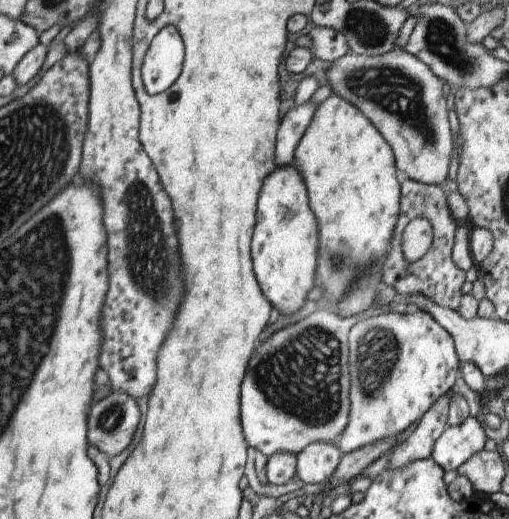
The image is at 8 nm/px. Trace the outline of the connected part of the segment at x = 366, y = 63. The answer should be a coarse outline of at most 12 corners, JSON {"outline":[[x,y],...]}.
{"outline":[[400,48],[348,51],[332,93],[386,140],[398,171],[442,183],[443,83]]}

